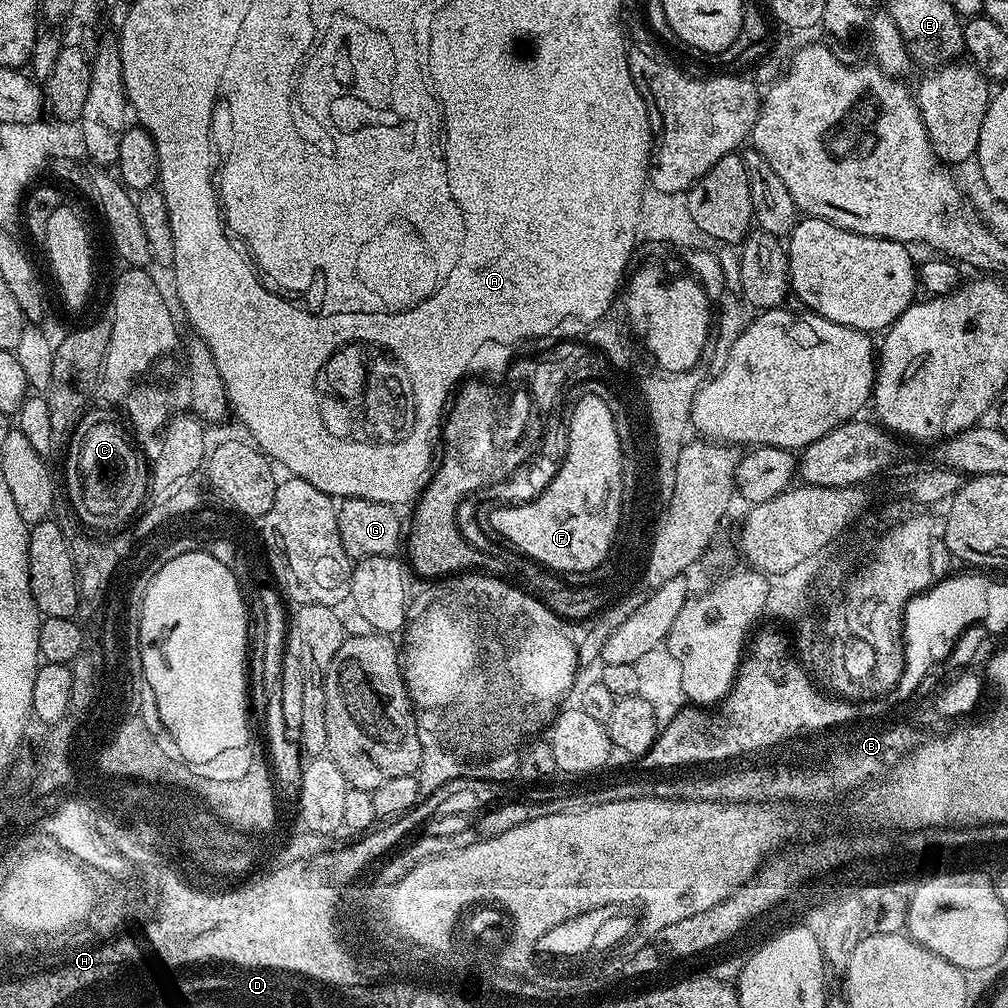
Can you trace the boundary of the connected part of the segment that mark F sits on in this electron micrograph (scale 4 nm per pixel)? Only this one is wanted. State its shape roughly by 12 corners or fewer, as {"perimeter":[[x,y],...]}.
{"perimeter":[[583,399],[560,479],[487,513],[556,574],[595,573],[598,480],[619,480],[615,414]]}

